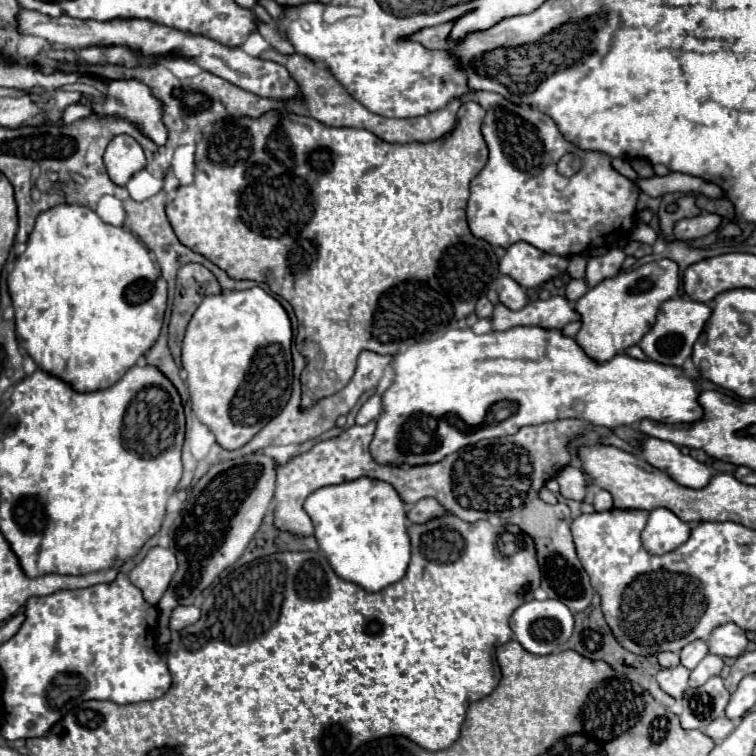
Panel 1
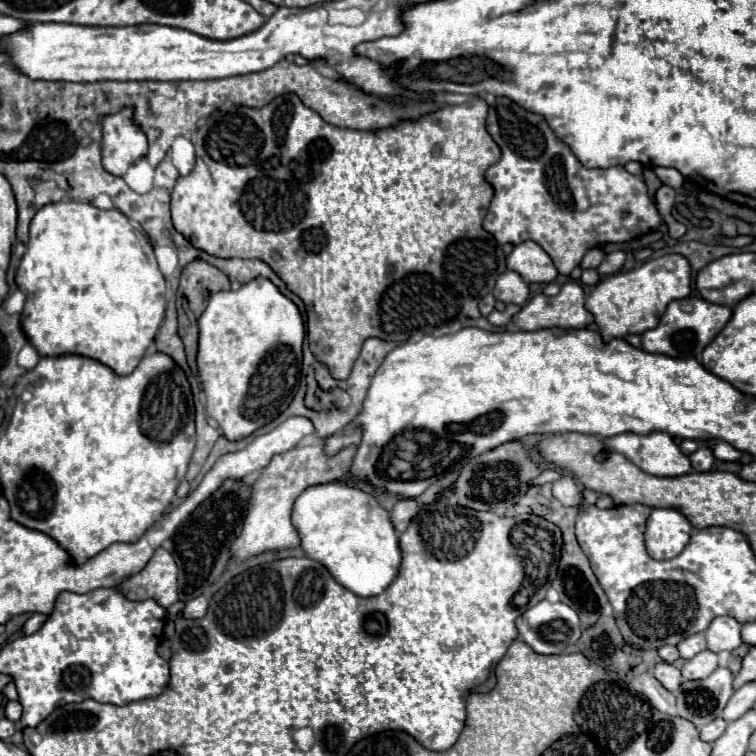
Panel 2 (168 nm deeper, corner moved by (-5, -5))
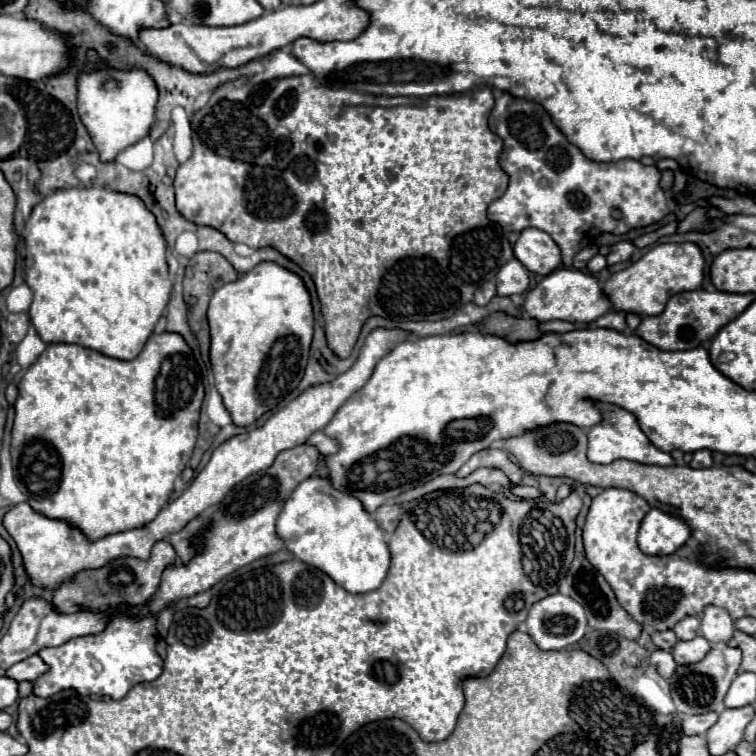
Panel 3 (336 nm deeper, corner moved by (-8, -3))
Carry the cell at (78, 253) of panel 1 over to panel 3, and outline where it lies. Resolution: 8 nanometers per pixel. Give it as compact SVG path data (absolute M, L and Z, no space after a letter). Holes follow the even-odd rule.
M92 186L92 188L62 188L46 196L42 202L38 202L26 222L26 284L34 292L34 300L30 306L30 320L38 332L38 336L50 344L50 342L74 342L80 346L90 346L92 350L98 350L100 354L106 354L110 358L122 358L130 360L136 358L146 344L148 336L154 332L154 326L158 318L164 314L172 282L168 278L168 264L166 264L166 240L162 236L162 230L156 222L156 216L146 208L146 204L126 192L116 192L104 186Z

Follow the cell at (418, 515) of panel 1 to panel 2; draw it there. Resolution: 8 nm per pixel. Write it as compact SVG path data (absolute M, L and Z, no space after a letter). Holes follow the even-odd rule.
M401 500L401 502L397 502L393 512L391 512L391 522L393 522L395 530L397 532L405 532L417 512L419 512L419 504L415 500Z

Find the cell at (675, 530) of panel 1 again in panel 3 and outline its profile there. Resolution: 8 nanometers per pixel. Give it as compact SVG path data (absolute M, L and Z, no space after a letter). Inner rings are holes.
M652 508L638 530L638 548L644 554L666 556L676 552L690 538L688 524L672 514Z

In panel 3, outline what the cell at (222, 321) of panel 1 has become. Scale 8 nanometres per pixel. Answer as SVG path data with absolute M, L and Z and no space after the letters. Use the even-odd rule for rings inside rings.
M260 262L250 272L242 274L242 278L220 286L208 308L210 322L210 362L216 378L216 388L224 398L224 406L228 408L232 422L236 426L248 426L258 420L264 412L276 408L278 400L284 400L292 388L302 380L308 350L312 342L312 300L306 290L302 278L276 262Z

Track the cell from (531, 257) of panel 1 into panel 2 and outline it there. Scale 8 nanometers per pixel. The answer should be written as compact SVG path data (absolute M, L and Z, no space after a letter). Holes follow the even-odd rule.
M531 240L513 248L513 252L507 256L507 268L519 272L527 284L549 284L557 278L557 268L553 266L547 252Z

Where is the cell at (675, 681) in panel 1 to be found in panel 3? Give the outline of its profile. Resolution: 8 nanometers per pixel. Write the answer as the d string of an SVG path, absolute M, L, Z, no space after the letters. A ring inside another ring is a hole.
M654 650L652 656L650 656L650 664L658 670L658 674L662 678L670 678L676 670L676 662L674 662L672 654L666 652L666 650Z

